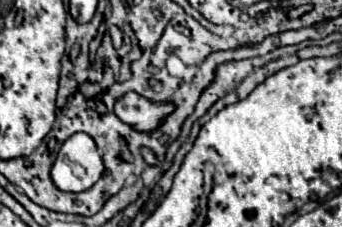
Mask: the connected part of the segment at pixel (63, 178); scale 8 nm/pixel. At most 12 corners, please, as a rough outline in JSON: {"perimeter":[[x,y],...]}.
{"perimeter":[[87,133],[71,135],[51,169],[61,191],[87,191],[105,165]]}

